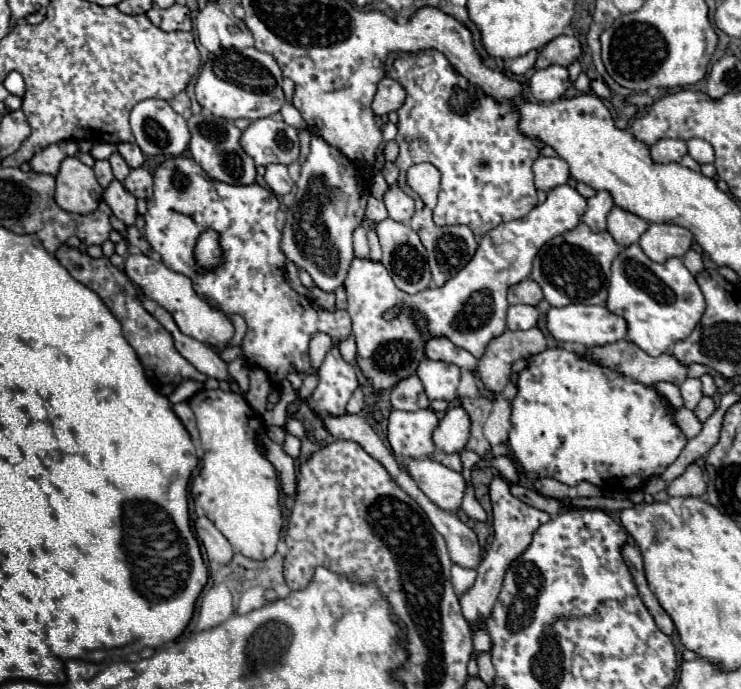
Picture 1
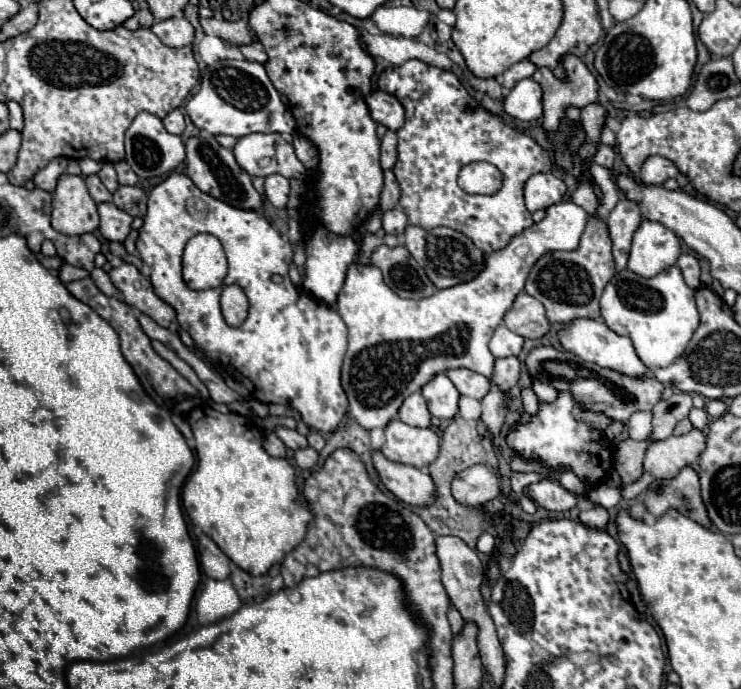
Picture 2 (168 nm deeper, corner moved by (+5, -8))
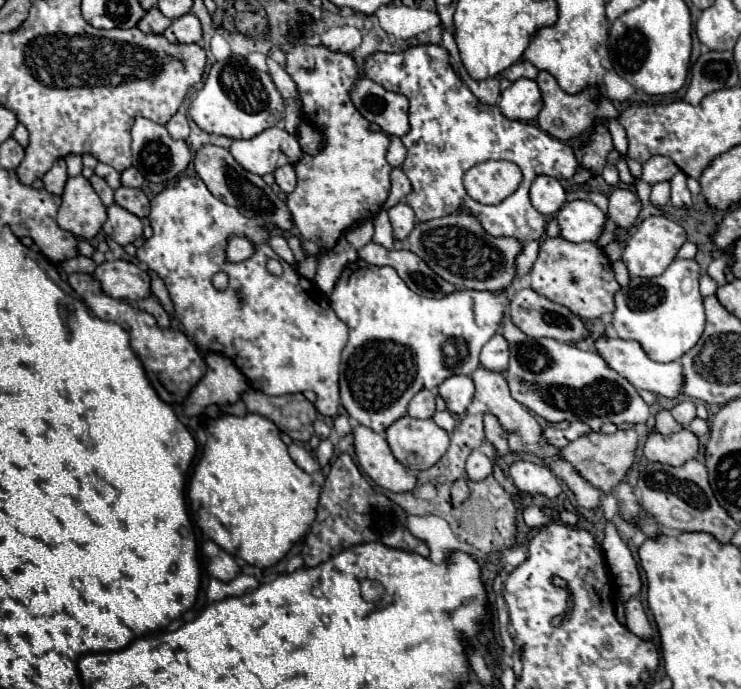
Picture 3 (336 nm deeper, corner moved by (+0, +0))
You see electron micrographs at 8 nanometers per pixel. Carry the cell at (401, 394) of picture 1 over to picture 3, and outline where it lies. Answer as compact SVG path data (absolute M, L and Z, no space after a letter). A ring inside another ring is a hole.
M424 389L424 391L418 391L410 405L408 405L408 415L414 417L414 419L430 419L432 415L436 413L436 405L434 405L434 393Z

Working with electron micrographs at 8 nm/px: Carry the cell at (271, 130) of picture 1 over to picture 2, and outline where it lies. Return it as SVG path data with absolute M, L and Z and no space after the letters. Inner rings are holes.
M251 133L237 141L233 147L237 163L249 175L267 177L279 173L287 179L307 179L303 163L297 159L293 145L289 145L279 133Z

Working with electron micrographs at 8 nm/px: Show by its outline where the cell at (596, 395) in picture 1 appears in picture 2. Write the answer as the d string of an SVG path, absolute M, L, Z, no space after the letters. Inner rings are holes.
M559 391L553 403L539 403L537 417L527 423L515 423L507 435L507 445L527 461L541 461L545 467L561 467L573 471L589 485L599 485L613 469L611 449L605 443L605 429L613 423L601 411L585 411L571 391Z

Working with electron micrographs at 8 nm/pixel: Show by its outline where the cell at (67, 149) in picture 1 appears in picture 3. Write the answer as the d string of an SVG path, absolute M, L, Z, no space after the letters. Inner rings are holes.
M58 159L52 169L42 177L44 181L44 189L50 191L52 195L62 195L64 191L64 185L68 181L68 173L66 173L66 161L64 159Z

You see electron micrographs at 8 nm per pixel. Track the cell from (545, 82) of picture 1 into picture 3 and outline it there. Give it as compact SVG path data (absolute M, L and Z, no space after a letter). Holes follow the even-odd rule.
M518 79L500 95L500 111L510 121L532 121L540 113L542 95L532 79Z

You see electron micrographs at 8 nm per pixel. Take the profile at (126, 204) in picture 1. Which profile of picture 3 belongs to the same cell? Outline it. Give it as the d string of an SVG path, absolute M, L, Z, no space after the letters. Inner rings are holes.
M114 203L108 207L108 219L102 225L102 231L124 247L128 243L134 243L142 235L142 221Z

